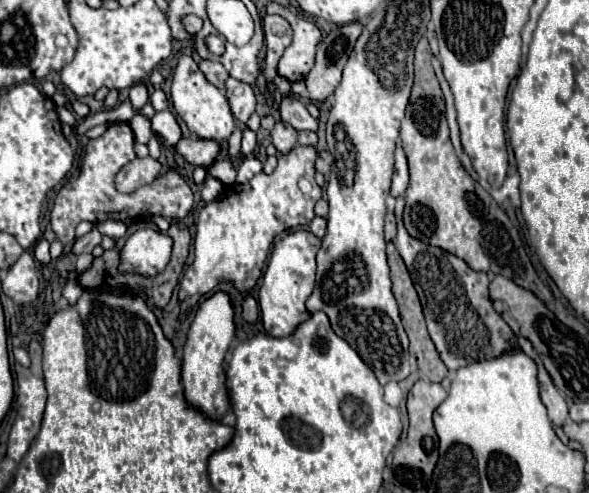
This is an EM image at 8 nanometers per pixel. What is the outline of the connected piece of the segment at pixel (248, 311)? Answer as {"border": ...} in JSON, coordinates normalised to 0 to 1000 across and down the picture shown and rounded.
{"border":[[[416,606],[416,615],[413,615],[413,643],[416,643],[423,655],[430,655],[430,651],[436,647],[436,639],[440,639],[436,611],[433,611],[433,606]]]}

